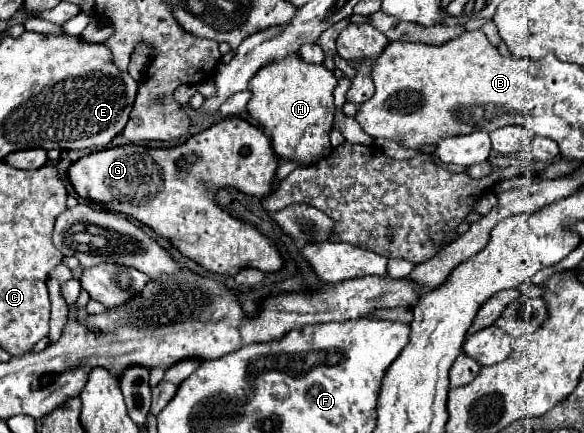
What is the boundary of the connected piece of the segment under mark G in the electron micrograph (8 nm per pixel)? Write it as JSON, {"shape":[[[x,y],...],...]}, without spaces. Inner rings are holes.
{"shape":[[[232,117],[218,121],[176,147],[150,149],[142,145],[122,145],[90,153],[72,163],[70,183],[82,199],[152,227],[210,273],[236,275],[246,267],[274,273],[284,267],[284,259],[274,241],[254,225],[222,211],[214,197],[216,191],[224,187],[234,187],[256,197],[270,195],[276,169],[278,157],[272,141],[258,127],[240,117]]]}

